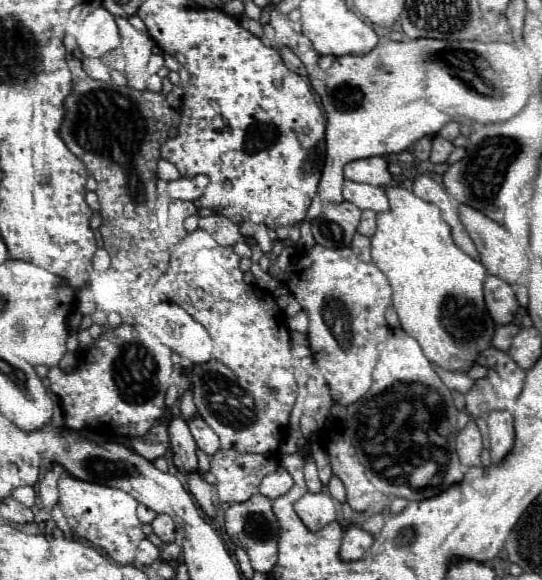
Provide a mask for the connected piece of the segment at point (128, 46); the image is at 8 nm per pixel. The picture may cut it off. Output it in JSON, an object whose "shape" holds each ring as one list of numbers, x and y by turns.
{"shape":[[117,20,115,24,119,28,121,48,127,58,127,72,143,70,151,56,151,48,155,44,149,30,137,30,127,20]]}

